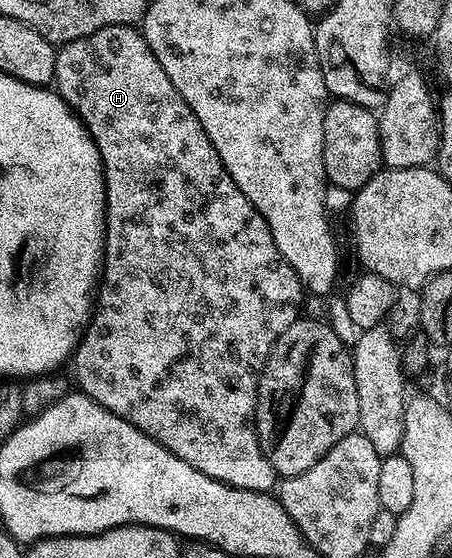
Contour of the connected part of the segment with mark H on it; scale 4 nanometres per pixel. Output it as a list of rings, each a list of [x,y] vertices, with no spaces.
[[[107,26],[85,38],[63,43],[56,51],[54,89],[84,123],[88,135],[94,140],[104,165],[106,187],[104,261],[94,295],[94,313],[70,359],[70,366],[76,369],[79,393],[114,412],[114,416],[134,424],[134,428],[162,444],[162,448],[174,452],[178,460],[186,460],[186,464],[198,468],[198,472],[240,490],[271,491],[277,485],[278,475],[270,460],[266,460],[256,435],[256,384],[258,372],[263,370],[272,345],[298,317],[296,305],[300,302],[302,287],[294,268],[290,268],[282,252],[278,252],[266,220],[262,220],[254,204],[242,196],[238,184],[234,184],[230,172],[226,172],[218,152],[214,152],[210,136],[202,132],[198,116],[194,116],[190,104],[178,96],[178,88],[170,84],[170,76],[166,76],[162,64],[158,64],[154,52],[150,52],[143,33],[136,26]]]

